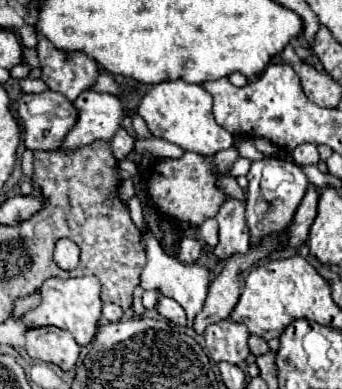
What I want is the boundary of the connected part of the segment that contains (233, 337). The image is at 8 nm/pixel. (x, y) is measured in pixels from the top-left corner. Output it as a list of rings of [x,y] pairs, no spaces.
[[[222,320],[206,328],[206,348],[214,362],[230,362],[240,364],[248,358],[248,328],[238,322]]]

